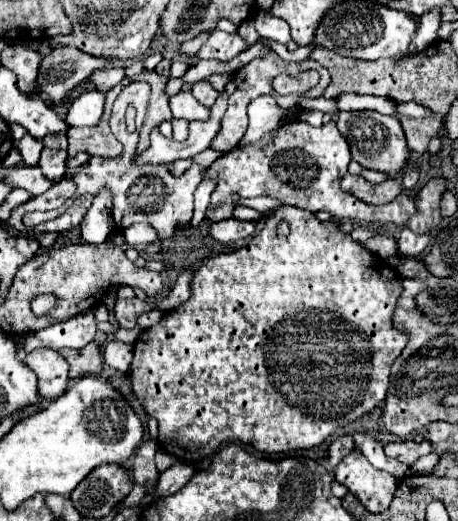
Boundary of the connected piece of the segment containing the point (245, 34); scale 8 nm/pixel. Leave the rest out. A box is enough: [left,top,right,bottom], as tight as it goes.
[238,20,260,49]

